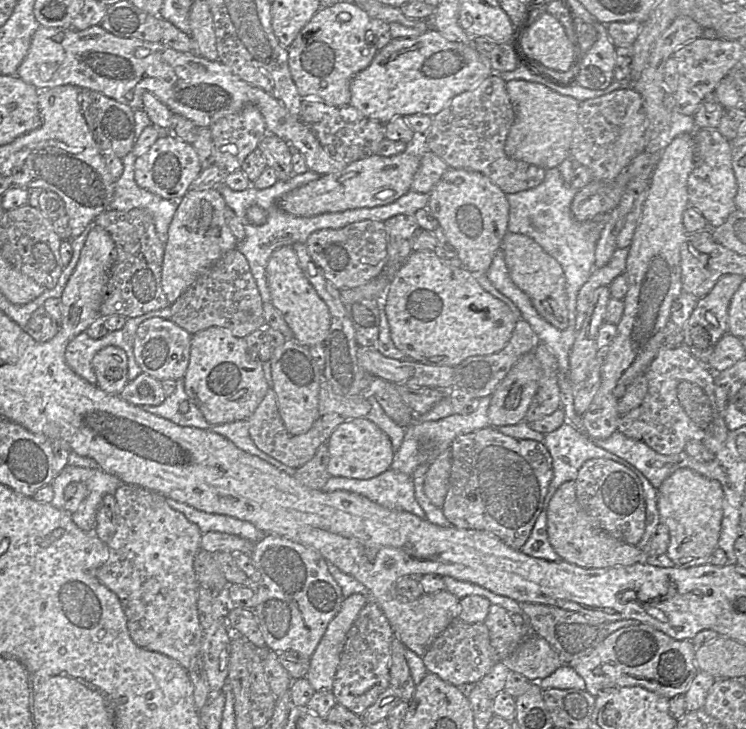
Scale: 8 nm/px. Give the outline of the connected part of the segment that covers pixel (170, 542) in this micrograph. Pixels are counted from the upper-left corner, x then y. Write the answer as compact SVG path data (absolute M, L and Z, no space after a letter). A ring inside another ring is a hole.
M122 483L113 494L117 504L117 525L116 532L113 538L107 543L109 550L109 557L107 561L95 571L97 579L114 592L119 598L122 608L126 615L127 628L133 642L146 650L155 651L167 655L176 660L183 668L188 669L193 658L198 656L201 652L203 629L201 628L198 616L197 601L200 584L196 579L193 562L196 554L201 550L201 536L202 532L199 527L190 522L186 516L172 507L170 507L165 497L155 491L147 488Z

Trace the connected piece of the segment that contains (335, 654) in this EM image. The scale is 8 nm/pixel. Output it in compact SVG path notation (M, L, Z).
M359 593L348 596L343 599L338 613L329 622L309 659L306 678L315 691L332 692L347 634L367 601L367 597Z

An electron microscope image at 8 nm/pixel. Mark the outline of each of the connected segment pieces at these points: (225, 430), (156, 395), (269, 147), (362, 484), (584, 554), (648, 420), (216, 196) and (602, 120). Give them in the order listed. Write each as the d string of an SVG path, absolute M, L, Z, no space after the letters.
M237 420L213 425L209 430L224 436L239 449L261 458L289 475L293 476L296 472L297 468L287 466L257 448L249 435L248 420Z
M142 372L135 379L128 381L119 396L137 406L160 405L167 397L161 381Z
M266 134L258 145L267 166L275 170L278 180L287 181L295 175L289 147L288 143L274 134Z
M391 468L370 479L330 476L322 490L353 492L383 507L409 512L426 519L424 511L415 499L412 476Z
M575 481L564 482L558 487L550 500L547 510L547 533L548 540L554 551L562 560L585 568L605 568L630 566L644 561L644 553L636 545L627 544L604 531L599 523L590 517L580 505L576 496Z
M662 345L647 368L647 394L637 408L620 416L618 431L628 438L641 440L659 454L672 455L685 450L688 442L695 440L716 454L725 445L729 429L717 405L714 371L696 359L685 347L667 348Z
M217 188L202 191L189 189L179 200L168 229L161 273L162 289L170 304L228 251L236 248L237 240L226 223L226 206Z
M628 87L580 103L569 157L588 167L593 180L613 179L639 153L647 119L642 97Z

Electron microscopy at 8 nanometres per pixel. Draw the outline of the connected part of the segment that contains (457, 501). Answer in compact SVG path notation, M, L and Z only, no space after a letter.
M487 427L457 436L451 444L449 487L442 512L451 526L460 529L483 530L519 550L528 539L543 508L544 498L553 477L552 457L545 445L530 439L516 439Z

